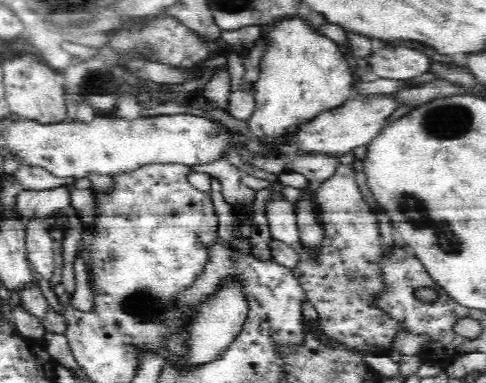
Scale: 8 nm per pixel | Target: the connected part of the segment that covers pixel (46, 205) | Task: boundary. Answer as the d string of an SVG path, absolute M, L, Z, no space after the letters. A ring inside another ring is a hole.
M66 186L53 191L24 190L18 203L24 221L29 217L52 217L59 210L69 210L69 196ZM37 211L37 214L35 214Z

